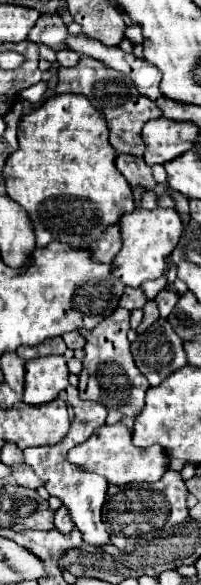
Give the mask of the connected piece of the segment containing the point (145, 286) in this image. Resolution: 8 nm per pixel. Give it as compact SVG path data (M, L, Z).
M167 258L167 269L165 270L163 276L160 278L153 280L153 281L145 281L140 286L141 289L143 289L143 292L145 293L145 296L148 300L154 300L155 297L158 295L160 291L162 291L166 284L167 284L167 272L169 271L170 267L173 265L173 263Z

